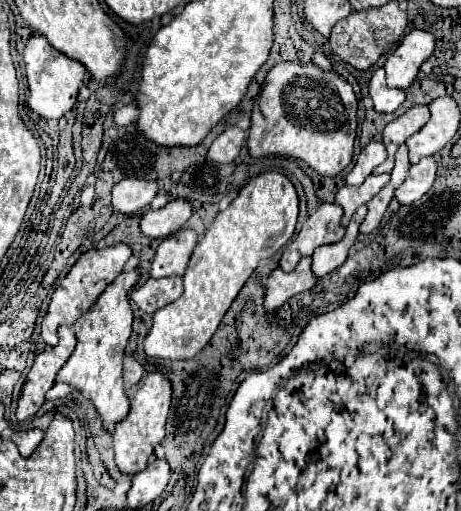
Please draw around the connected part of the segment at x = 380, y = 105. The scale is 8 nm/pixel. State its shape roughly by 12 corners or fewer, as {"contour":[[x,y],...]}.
{"contour":[[385,69],[369,83],[375,111],[393,113],[405,101],[403,89],[387,87]]}

